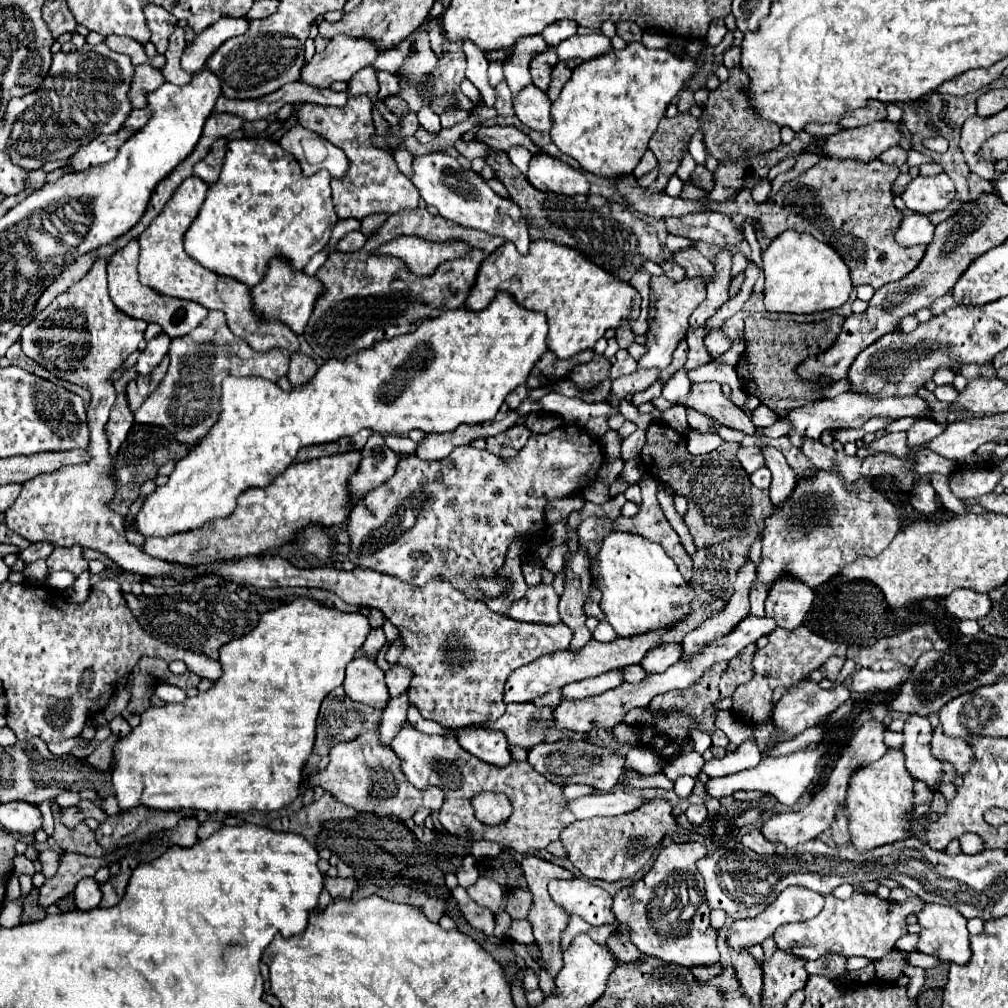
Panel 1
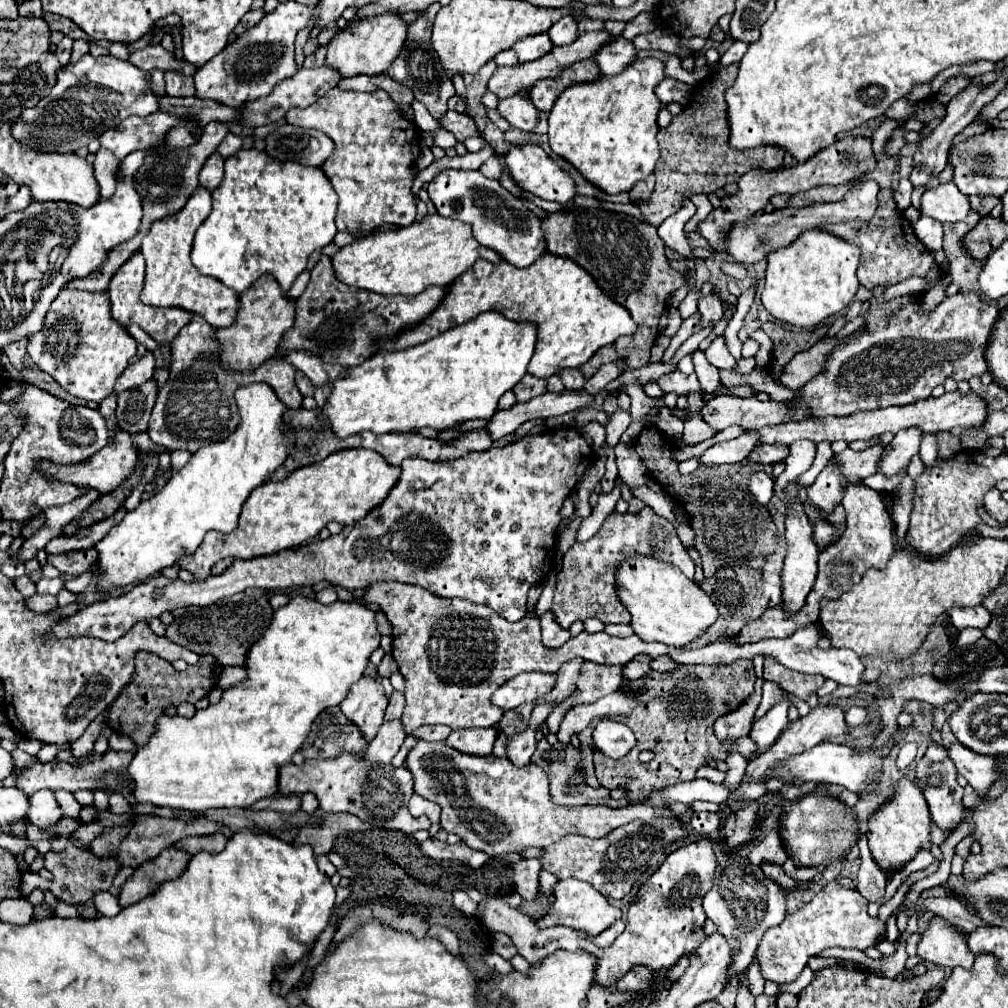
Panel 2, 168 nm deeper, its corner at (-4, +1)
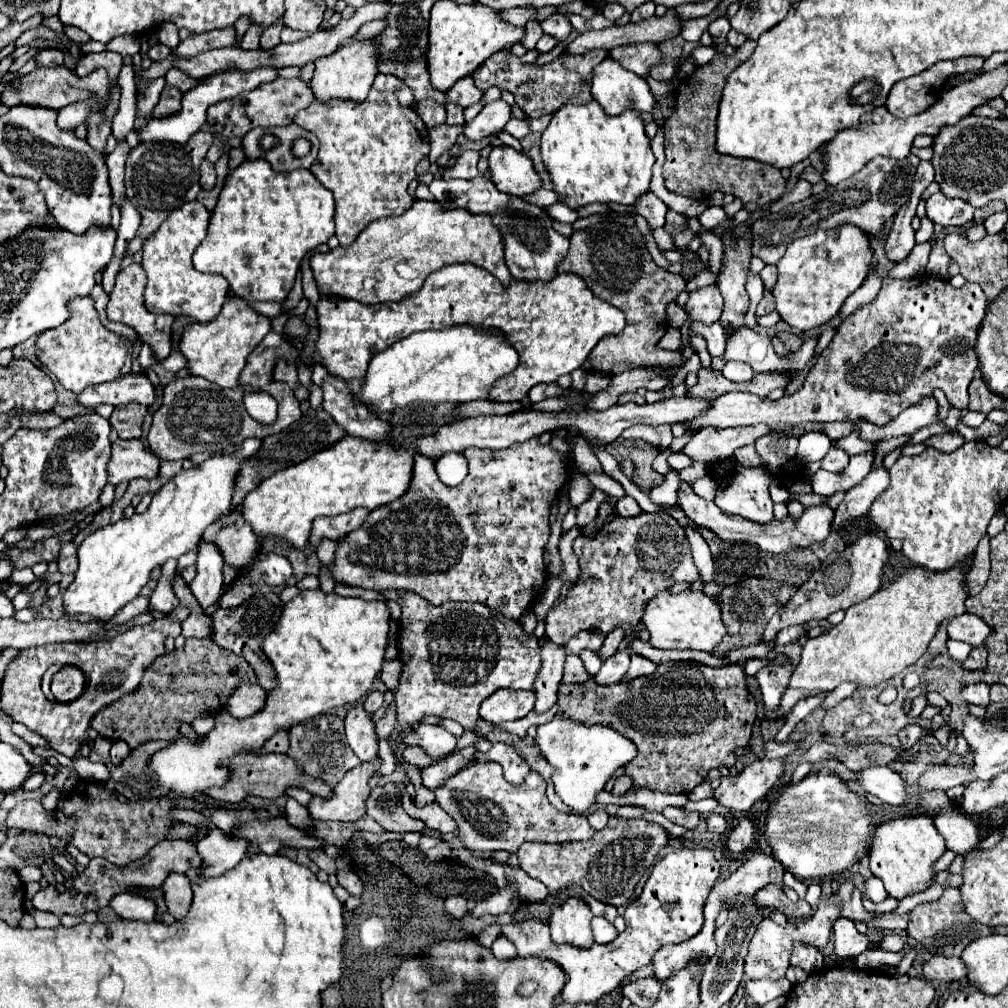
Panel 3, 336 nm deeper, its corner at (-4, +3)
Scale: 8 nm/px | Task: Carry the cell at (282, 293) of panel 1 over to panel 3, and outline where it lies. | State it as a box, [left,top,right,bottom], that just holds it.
[180,294,272,388]

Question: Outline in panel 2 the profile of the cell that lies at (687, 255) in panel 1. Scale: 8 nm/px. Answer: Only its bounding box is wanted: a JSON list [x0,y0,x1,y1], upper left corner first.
[698,292,722,328]

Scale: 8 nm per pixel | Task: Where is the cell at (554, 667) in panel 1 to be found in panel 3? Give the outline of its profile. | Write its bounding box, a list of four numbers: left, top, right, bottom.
[480,688,536,722]

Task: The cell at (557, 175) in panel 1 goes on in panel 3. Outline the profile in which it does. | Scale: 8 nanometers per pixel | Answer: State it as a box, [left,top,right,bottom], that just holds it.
[488,146,542,196]

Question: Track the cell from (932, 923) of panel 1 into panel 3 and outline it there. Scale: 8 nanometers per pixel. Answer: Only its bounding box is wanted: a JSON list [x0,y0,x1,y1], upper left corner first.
[924,954,968,982]

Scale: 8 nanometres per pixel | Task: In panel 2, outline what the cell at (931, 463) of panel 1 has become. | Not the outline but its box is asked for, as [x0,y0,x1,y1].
[808,444,884,514]

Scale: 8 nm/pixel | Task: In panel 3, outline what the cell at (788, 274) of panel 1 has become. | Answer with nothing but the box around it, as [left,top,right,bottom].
[772,224,870,332]

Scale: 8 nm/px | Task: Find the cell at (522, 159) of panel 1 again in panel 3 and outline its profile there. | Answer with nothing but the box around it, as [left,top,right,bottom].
[450,150,480,178]

